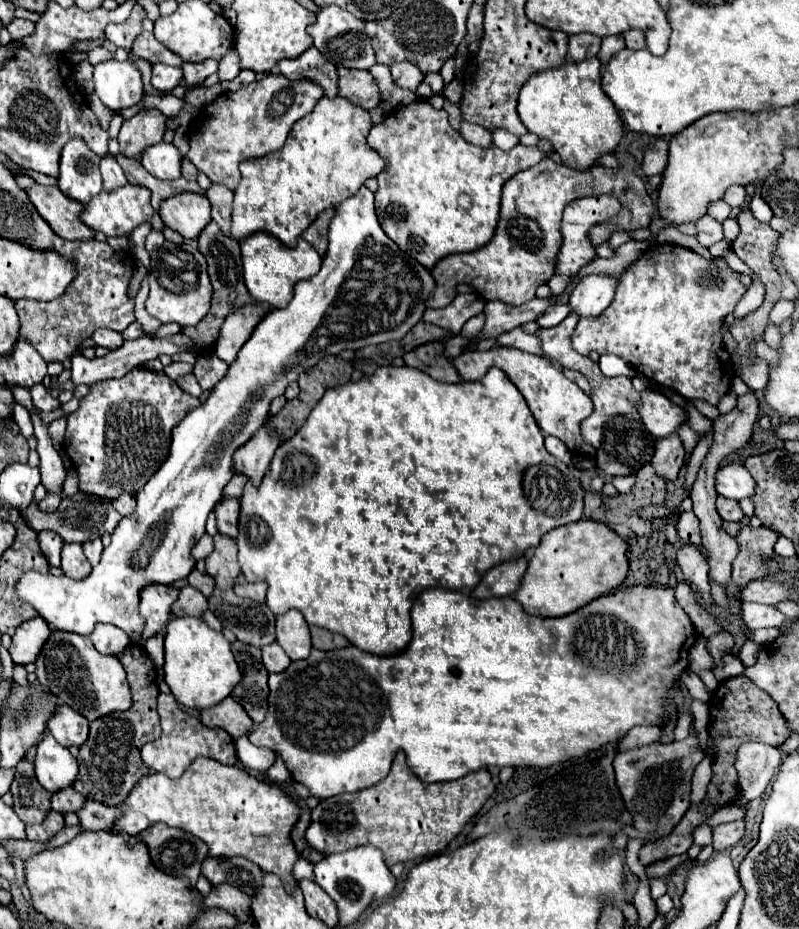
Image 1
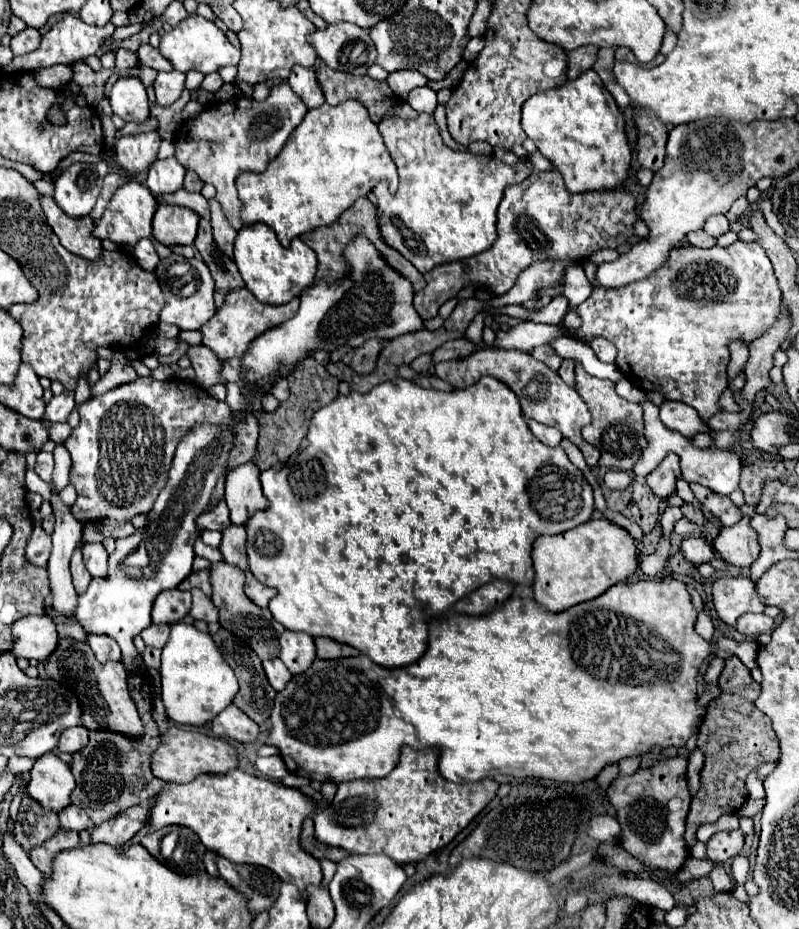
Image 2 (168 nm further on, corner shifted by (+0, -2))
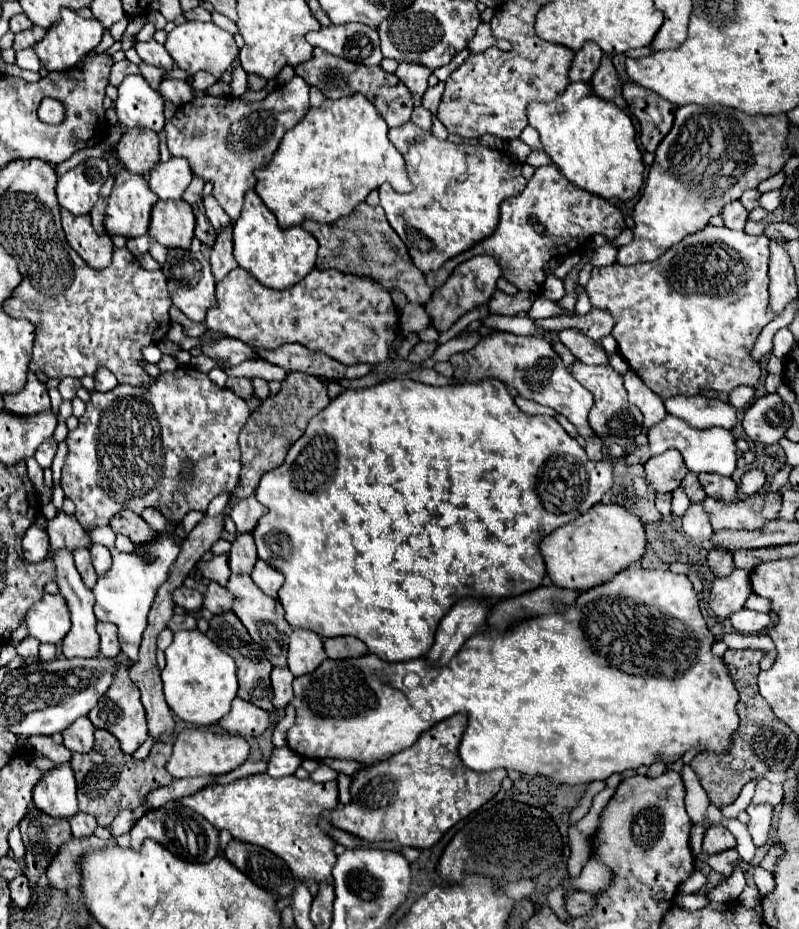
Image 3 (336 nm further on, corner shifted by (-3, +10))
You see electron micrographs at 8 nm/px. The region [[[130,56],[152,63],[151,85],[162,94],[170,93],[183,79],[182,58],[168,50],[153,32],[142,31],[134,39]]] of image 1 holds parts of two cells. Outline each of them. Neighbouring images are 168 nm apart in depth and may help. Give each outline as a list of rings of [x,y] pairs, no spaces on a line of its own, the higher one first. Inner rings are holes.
[[[142,31],[137,38],[134,39],[130,56],[133,58],[142,58],[148,60],[153,65],[158,62],[169,64],[177,68],[181,68],[183,64],[182,58],[178,54],[168,50],[162,42],[157,40],[153,32]]]
[[[162,62],[152,65],[151,85],[162,94],[170,93],[183,79],[183,70]]]

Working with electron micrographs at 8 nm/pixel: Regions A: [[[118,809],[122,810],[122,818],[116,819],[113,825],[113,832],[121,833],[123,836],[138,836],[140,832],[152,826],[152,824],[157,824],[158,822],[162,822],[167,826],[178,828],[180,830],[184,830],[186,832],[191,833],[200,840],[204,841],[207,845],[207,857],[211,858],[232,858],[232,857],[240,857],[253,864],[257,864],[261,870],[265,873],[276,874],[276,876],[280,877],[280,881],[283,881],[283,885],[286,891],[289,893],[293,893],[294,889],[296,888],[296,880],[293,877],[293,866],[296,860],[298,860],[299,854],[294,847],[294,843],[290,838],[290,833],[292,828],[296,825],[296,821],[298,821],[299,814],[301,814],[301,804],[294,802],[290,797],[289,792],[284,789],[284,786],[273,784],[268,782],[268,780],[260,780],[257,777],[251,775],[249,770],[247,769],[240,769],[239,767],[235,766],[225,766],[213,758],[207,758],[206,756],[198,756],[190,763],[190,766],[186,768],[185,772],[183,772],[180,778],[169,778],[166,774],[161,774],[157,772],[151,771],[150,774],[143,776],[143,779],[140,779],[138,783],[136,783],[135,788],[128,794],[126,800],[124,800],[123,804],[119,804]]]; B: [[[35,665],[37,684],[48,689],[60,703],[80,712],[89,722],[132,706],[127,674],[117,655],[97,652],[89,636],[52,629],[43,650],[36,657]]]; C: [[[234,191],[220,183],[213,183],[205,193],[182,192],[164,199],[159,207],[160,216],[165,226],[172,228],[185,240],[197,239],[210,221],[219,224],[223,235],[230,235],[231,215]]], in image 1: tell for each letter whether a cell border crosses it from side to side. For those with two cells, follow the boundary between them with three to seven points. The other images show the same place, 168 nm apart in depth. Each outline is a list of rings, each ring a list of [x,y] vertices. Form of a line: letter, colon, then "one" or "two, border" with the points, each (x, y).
A: one
B: one
C: two, border (205, 193), (204, 195), (209, 201), (212, 220)

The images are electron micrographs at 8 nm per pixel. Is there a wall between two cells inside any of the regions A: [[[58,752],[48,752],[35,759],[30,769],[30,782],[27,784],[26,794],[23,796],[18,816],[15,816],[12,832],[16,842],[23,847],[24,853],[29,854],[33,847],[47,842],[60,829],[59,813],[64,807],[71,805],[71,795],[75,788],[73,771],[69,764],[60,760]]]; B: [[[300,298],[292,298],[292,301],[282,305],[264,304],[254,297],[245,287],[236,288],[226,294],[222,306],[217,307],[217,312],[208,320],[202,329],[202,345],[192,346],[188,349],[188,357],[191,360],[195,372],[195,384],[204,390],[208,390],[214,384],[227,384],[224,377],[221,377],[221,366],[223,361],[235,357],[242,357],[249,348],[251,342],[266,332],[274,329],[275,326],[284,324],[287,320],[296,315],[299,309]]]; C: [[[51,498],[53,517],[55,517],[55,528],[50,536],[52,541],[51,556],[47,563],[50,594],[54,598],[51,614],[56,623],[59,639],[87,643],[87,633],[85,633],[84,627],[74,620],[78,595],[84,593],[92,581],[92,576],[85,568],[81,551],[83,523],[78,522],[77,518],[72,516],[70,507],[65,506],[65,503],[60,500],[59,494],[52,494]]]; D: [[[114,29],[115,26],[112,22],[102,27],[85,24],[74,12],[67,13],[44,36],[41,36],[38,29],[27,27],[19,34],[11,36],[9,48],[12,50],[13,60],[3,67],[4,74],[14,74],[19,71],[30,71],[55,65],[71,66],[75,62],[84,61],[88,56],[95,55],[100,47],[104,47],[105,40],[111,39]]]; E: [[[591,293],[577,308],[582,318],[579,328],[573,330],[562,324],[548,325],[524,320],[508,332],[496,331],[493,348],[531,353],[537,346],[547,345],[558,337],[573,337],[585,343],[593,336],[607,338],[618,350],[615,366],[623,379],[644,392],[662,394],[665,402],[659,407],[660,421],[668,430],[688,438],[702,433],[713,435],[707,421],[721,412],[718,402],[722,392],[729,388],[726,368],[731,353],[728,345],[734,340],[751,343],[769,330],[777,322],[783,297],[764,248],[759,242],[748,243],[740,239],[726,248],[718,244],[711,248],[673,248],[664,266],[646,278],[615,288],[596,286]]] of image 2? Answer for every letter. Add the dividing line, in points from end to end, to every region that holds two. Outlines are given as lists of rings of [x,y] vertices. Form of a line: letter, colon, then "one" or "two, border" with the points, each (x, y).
A: two, border (26, 793), (45, 809), (58, 813)
B: two, border (202, 345), (211, 349), (222, 361)
C: two, border (80, 547), (71, 554), (69, 562), (71, 584), (78, 594)
D: two, border (42, 36), (39, 45), (35, 49), (13, 57)
E: two, border (665, 400), (682, 401), (691, 405), (706, 421)

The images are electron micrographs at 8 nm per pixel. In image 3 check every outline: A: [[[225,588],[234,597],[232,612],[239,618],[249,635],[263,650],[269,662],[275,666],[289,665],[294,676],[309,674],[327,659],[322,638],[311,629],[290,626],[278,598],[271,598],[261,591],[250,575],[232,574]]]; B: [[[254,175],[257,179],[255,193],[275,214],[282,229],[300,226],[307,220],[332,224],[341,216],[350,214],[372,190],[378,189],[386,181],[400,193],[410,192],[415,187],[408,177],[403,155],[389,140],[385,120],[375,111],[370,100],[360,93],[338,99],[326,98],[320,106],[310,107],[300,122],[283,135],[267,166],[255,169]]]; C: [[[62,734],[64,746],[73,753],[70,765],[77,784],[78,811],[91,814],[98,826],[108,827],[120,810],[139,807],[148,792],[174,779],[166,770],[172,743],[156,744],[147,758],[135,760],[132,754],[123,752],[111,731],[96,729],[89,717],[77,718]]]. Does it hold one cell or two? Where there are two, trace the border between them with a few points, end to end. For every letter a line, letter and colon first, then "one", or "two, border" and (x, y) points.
A: two, border (292, 627), (287, 644), (288, 664)
B: one
C: two, border (95, 728), (92, 746), (85, 752), (75, 751), (73, 753)

